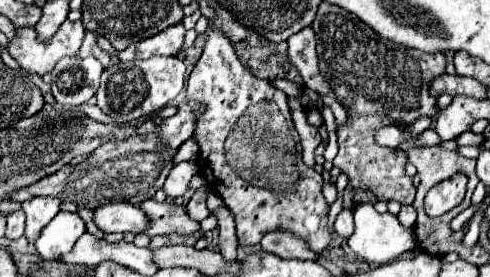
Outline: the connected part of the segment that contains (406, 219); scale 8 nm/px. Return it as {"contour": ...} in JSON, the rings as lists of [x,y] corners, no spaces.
{"contour":[[[403,205],[397,217],[401,225],[406,228],[412,228],[415,224],[417,213],[413,206]]]}

